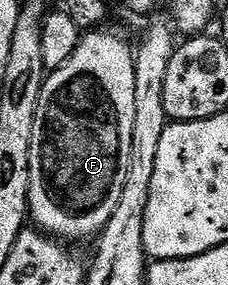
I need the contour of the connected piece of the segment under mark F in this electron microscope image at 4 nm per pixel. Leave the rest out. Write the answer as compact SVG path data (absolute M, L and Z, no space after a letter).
M96 28L90 32L84 33L79 39L77 48L73 52L73 56L65 63L64 66L59 66L57 69L50 71L43 79L43 87L41 88L41 96L37 104L37 112L33 120L32 146L29 148L29 188L28 188L28 207L29 218L38 229L44 234L50 234L51 237L60 240L71 240L67 238L91 238L102 234L105 224L109 224L109 216L113 216L113 211L117 208L117 203L121 200L121 188L125 188L125 176L129 176L129 156L133 152L133 116L137 116L137 108L133 108L133 96L135 95L135 55L133 46L130 46L123 38L118 38L115 34L110 34L107 28Z

